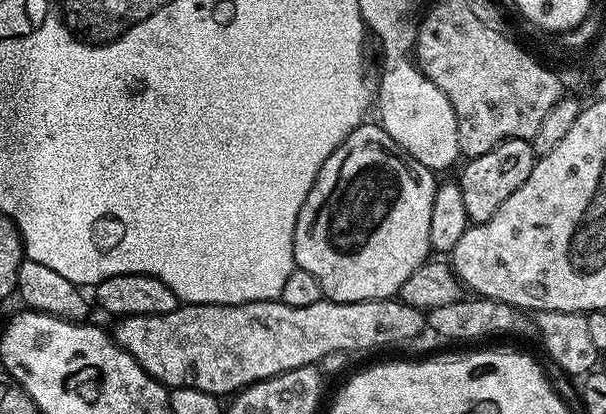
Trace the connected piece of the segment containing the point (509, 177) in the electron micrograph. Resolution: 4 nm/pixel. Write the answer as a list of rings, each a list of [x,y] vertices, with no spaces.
[[[506,139],[498,143],[489,153],[476,159],[467,159],[462,164],[463,172],[457,176],[457,182],[465,200],[465,213],[471,223],[484,223],[505,205],[509,193],[517,193],[525,181],[529,181],[529,173],[533,173],[533,165],[537,156],[530,142],[526,139]]]

